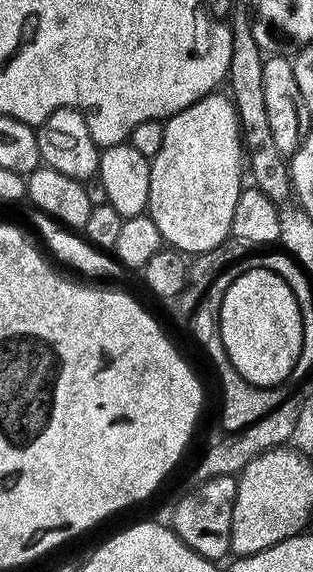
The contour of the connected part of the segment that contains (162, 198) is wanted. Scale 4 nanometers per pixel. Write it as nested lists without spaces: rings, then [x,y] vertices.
[[[220,93],[207,94],[202,100],[190,104],[190,108],[182,108],[182,112],[167,119],[162,132],[162,148],[158,148],[158,152],[150,159],[152,195],[148,198],[146,214],[157,225],[163,241],[185,256],[208,254],[218,249],[224,241],[229,241],[234,204],[238,204],[242,189],[240,177],[246,174],[246,151],[240,137],[240,114],[231,97],[227,93]]]

